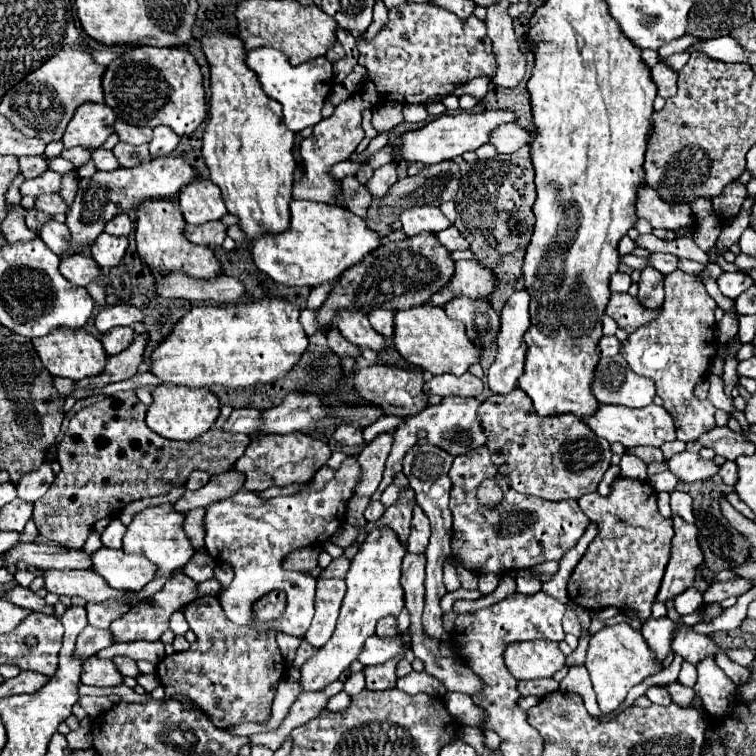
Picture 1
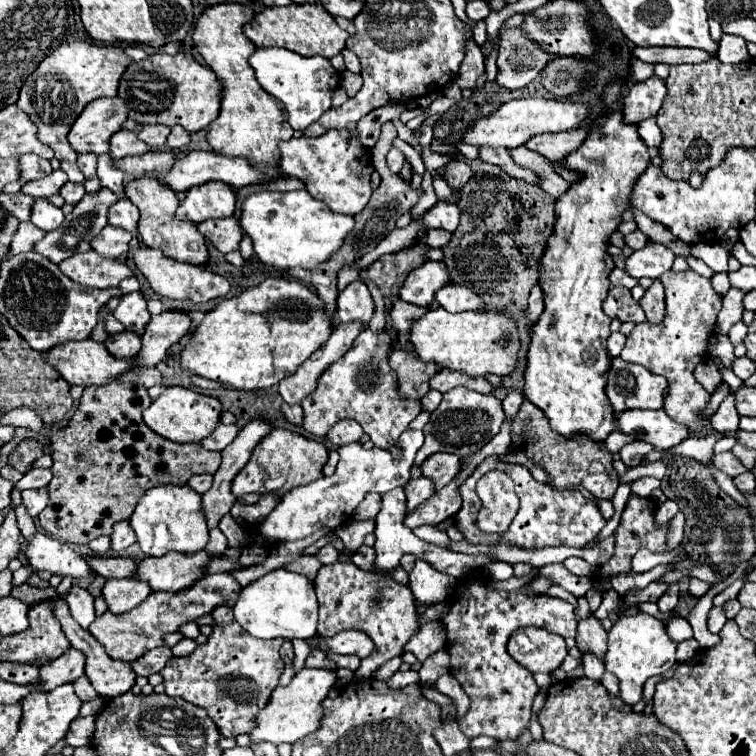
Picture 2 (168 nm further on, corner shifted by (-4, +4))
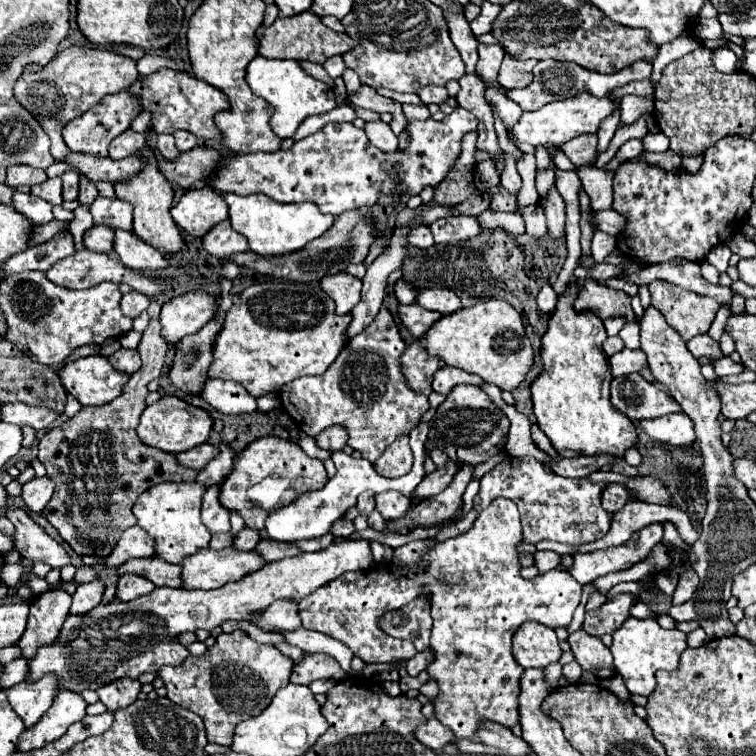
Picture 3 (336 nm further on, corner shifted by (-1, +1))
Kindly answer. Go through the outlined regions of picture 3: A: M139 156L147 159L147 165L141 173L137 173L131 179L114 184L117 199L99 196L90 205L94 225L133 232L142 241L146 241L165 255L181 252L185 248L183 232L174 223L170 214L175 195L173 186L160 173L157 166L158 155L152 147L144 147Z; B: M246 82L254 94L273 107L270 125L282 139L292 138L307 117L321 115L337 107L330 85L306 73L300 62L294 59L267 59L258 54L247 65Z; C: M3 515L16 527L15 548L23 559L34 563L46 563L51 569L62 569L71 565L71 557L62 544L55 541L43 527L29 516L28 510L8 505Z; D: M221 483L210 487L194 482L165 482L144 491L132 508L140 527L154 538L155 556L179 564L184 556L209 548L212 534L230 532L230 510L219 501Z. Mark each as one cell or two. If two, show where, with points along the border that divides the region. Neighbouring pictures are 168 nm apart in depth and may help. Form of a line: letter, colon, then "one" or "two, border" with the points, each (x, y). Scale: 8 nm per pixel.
A: two, border (117, 198), (129, 202), (132, 206), (133, 231)
B: one
C: one
D: two, border (207, 487), (201, 496), (200, 517), (203, 524), (212, 533)

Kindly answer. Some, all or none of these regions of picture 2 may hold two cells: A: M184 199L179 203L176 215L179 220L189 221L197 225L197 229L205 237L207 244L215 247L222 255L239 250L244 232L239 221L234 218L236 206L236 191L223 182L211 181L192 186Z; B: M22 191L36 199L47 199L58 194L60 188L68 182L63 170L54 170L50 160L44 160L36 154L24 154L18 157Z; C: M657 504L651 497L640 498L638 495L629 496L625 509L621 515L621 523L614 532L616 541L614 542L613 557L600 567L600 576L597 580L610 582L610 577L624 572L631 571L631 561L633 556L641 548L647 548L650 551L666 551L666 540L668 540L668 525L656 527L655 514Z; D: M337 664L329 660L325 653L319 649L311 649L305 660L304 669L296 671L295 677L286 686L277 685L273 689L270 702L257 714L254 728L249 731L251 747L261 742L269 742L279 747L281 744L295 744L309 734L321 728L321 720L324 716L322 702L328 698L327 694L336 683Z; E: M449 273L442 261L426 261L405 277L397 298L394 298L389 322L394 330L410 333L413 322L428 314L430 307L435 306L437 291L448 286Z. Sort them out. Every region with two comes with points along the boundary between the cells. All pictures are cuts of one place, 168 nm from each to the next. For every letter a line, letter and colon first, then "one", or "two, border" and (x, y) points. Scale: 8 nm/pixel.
A: two, border (232, 216), (210, 218), (201, 221), (197, 225)
B: two, border (52, 171), (39, 179), (32, 179), (23, 183)
C: one
D: two, border (304, 668), (325, 668), (334, 671)
E: two, border (397, 298), (416, 305), (427, 305), (429, 307)

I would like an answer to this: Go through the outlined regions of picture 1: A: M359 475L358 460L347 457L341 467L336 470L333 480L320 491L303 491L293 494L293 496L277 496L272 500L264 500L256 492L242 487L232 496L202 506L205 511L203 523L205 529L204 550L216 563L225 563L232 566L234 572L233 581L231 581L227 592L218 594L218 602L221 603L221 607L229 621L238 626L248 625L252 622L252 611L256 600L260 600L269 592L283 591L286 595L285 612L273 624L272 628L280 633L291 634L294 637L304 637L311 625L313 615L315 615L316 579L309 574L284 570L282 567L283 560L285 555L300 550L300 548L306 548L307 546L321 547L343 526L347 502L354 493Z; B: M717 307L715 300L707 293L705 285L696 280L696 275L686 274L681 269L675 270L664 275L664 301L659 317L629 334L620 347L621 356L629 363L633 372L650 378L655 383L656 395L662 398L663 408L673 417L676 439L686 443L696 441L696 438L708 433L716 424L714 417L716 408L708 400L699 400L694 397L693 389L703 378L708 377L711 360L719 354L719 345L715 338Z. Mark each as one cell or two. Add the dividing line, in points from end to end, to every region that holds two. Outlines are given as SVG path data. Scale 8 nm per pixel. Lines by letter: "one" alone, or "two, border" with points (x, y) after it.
A: one
B: one

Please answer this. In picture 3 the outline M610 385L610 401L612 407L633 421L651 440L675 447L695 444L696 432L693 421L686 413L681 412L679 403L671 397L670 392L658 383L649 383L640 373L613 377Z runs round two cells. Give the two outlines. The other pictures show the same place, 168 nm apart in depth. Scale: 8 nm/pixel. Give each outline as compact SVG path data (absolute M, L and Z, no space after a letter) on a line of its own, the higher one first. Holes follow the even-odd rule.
M640 373L613 377L610 385L612 407L638 425L642 419L654 419L681 412L679 403L658 383L649 383Z
M675 412L654 419L642 419L637 427L642 428L643 433L650 436L651 440L670 446L689 446L696 441L693 421L684 412Z

